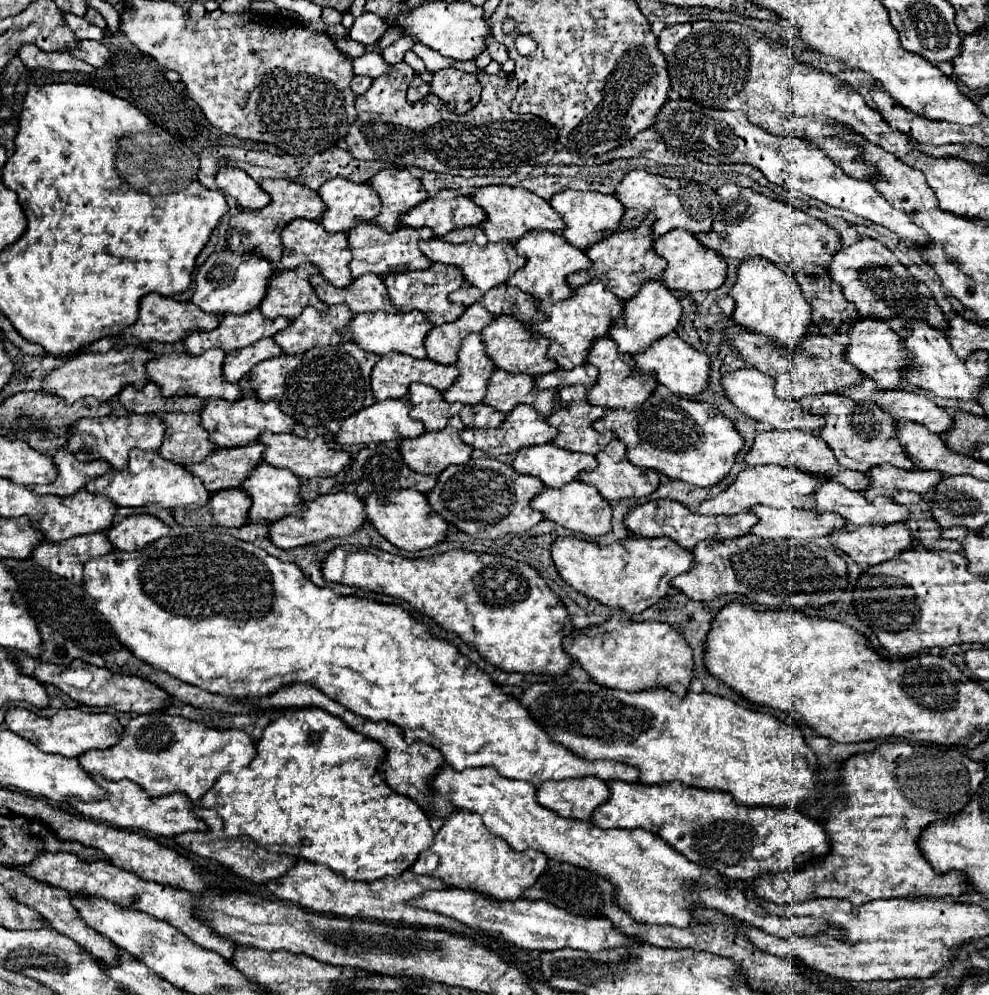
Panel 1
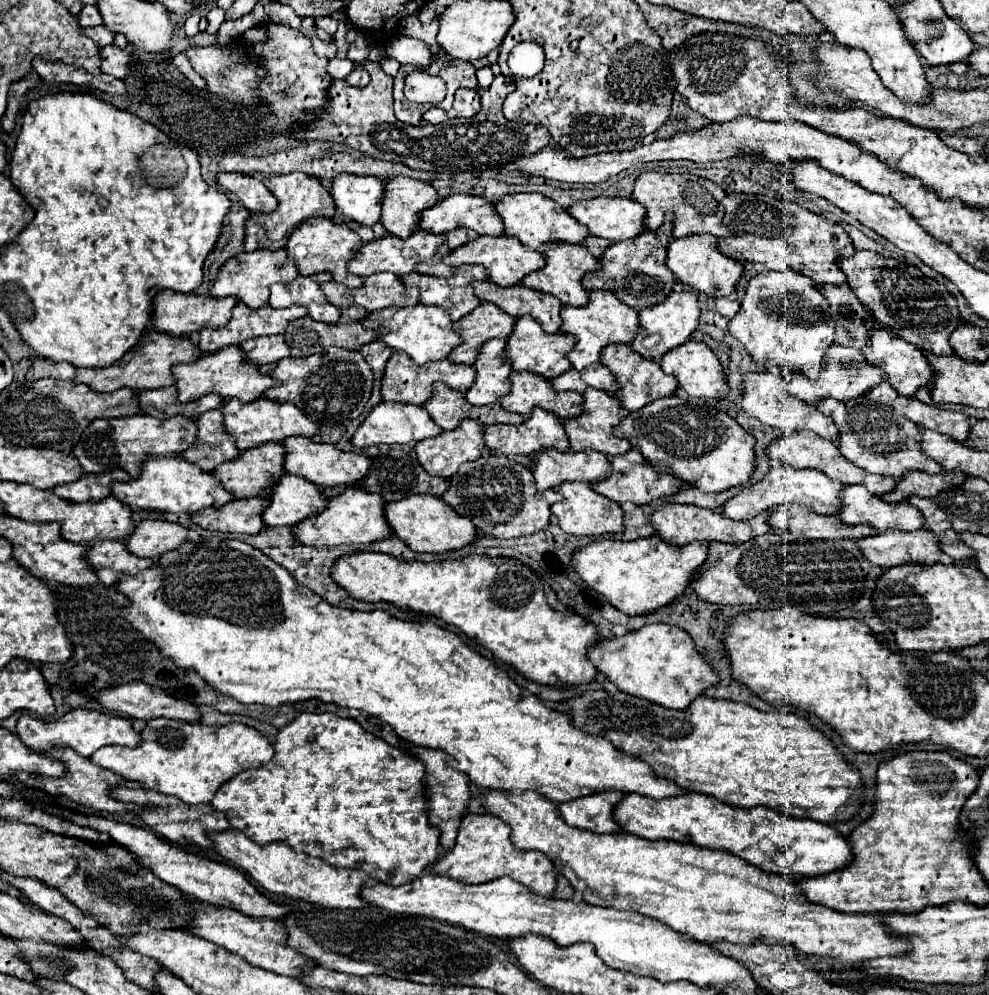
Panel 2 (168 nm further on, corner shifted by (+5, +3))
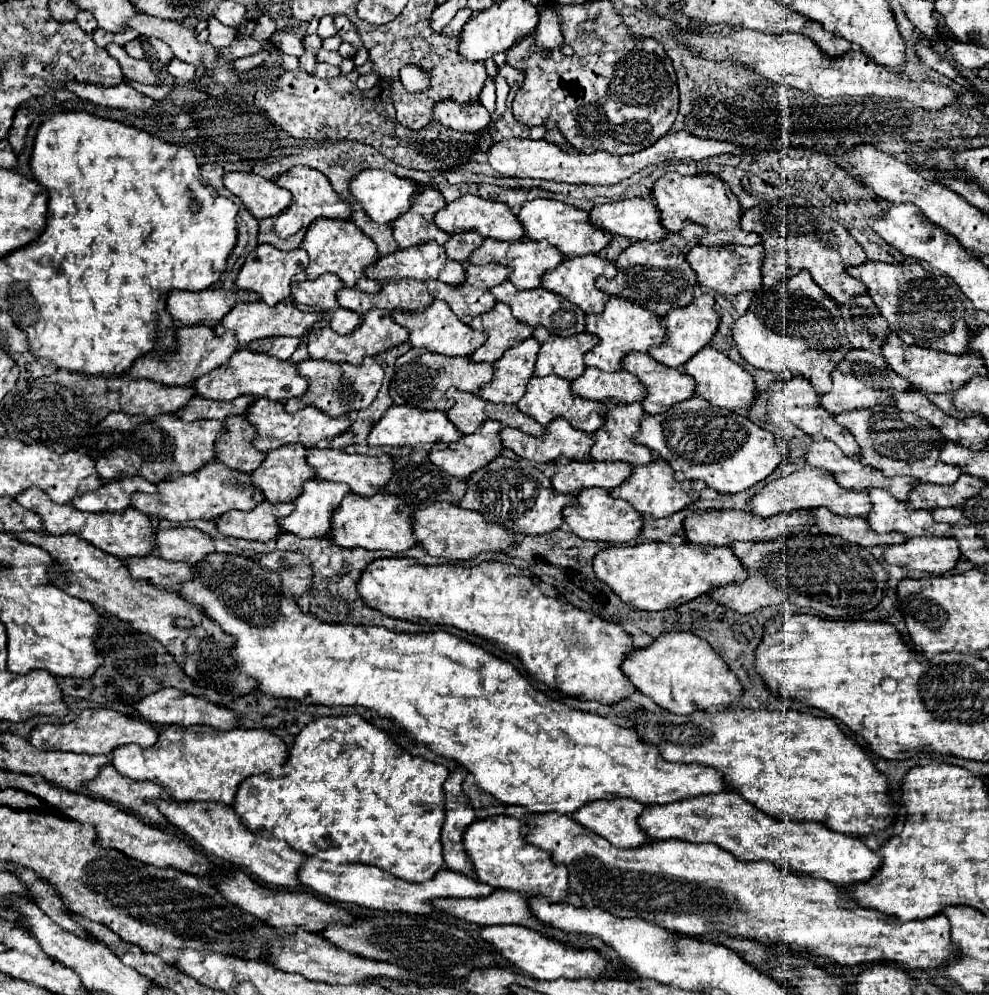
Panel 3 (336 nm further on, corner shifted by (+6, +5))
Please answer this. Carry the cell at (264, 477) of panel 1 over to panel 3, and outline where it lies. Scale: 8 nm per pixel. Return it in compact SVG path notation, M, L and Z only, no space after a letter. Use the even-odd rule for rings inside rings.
M308 480L304 484L302 496L294 500L294 512L288 518L280 520L282 530L300 538L330 536L332 514L346 494L350 494L350 488L346 488L346 484Z

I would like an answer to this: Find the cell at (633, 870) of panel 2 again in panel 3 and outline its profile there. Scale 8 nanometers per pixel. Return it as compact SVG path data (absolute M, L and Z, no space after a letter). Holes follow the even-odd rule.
M556 812L530 814L526 818L526 824L530 828L530 834L526 836L526 840L530 840L530 844L534 844L538 848L546 848L548 852L552 852L552 860L556 864L566 864L568 866L568 870L570 870L570 888L584 900L584 904L586 906L596 906L596 908L606 908L606 912L614 912L614 916L638 916L642 920L654 920L656 924L662 924L664 928L668 928L672 932L694 934L694 936L704 936L704 934L714 934L714 932L726 932L730 936L736 936L736 932L738 932L740 936L750 936L750 938L762 940L766 944L782 942L782 946L786 946L786 948L790 948L794 952L808 952L808 954L816 954L816 956L828 956L828 958L836 960L842 966L856 966L856 964L900 964L900 966L906 966L906 968L930 970L930 968L938 968L938 964L942 964L942 960L950 960L950 956L954 956L954 944L950 944L950 922L946 920L944 914L936 914L934 918L926 918L926 920L902 922L896 916L882 914L882 912L872 910L872 908L864 908L858 902L854 902L850 896L842 898L840 886L834 886L828 880L810 878L810 876L802 876L802 874L792 874L792 872L774 868L774 864L766 864L762 860L758 860L758 864L740 862L740 860L734 860L734 856L730 852L718 848L716 844L690 844L690 842L680 842L680 840L666 840L666 842L662 840L662 842L652 842L652 844L640 846L640 848L622 850L622 848L612 846L608 840L604 840L598 834L594 834L592 830L586 830L578 822L570 820L568 816L560 816Z

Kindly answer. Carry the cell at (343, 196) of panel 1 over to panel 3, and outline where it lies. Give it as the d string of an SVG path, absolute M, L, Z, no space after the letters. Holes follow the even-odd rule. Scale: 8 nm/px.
M362 170L350 182L350 192L374 222L388 224L410 208L412 196L420 192L420 186L388 170Z

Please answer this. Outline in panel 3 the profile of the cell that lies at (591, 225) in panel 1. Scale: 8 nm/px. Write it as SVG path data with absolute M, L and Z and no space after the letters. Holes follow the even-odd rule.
M646 198L600 204L590 212L590 224L618 236L628 236L632 242L658 242L670 234L660 222L656 204Z

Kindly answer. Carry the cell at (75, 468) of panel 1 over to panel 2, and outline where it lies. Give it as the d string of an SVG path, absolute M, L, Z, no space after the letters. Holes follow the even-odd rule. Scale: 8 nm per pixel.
M115 468L113 472L105 472L105 474L83 474L83 478L71 482L71 484L63 484L63 486L55 486L53 494L57 494L59 498L65 498L69 502L87 502L87 500L97 500L97 498L105 498L109 496L109 484L113 480L131 480L129 474L125 474L125 470Z

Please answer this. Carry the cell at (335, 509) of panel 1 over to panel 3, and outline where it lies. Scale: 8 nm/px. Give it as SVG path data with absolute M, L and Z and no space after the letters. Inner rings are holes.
M348 494L342 506L332 518L332 540L344 548L366 548L366 550L390 550L404 552L418 544L412 532L412 510L404 500L392 494L376 494L370 498Z

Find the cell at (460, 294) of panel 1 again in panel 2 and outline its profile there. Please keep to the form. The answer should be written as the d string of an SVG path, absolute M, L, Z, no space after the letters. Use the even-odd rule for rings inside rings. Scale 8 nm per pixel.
M489 280L473 282L473 290L475 290L475 296L479 300L493 302L503 312L507 312L515 318L523 316L523 314L529 314L543 326L545 332L559 332L561 302L551 294L535 292L535 290L525 288L521 284L503 288L503 286L497 286L497 284L489 282Z

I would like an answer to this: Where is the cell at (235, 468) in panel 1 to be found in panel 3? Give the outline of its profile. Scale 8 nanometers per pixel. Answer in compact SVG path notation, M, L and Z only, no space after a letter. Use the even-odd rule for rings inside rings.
M286 444L274 452L266 452L266 460L262 466L252 472L254 476L254 486L260 488L270 502L292 502L302 494L302 484L306 480L316 478L314 468L308 466L306 462L306 446L302 444Z

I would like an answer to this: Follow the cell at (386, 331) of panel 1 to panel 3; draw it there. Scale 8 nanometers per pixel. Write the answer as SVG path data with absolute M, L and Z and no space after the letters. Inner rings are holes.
M438 300L424 310L392 312L392 318L394 318L394 322L398 322L400 326L404 326L410 332L410 342L414 348L428 348L428 350L444 354L444 356L470 356L476 348L480 348L486 342L486 334L462 324L454 316L454 312L444 302L438 302Z

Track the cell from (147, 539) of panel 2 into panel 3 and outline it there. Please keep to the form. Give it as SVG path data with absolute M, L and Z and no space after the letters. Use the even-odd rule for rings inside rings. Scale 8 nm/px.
M170 528L158 530L156 554L164 560L182 560L196 564L208 554L214 554L214 540L196 528Z

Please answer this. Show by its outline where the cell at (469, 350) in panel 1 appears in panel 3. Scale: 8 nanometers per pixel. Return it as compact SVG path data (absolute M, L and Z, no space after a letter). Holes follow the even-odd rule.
M528 338L528 340L520 342L518 346L506 350L504 356L498 362L494 362L492 382L486 384L478 392L478 396L484 400L490 400L490 402L496 402L496 404L516 404L526 392L526 380L530 380L534 376L534 360L538 356L538 348L540 348L540 344L534 338Z

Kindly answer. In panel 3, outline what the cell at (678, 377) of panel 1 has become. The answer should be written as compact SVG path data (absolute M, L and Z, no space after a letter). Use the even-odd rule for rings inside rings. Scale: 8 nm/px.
M706 346L698 352L698 356L692 356L692 360L686 362L684 370L686 370L686 374L694 376L696 394L700 398L708 400L712 406L728 408L728 410L736 410L736 408L748 410L756 398L756 384L754 384L752 376L740 364L732 362L724 352L718 352L712 346Z

